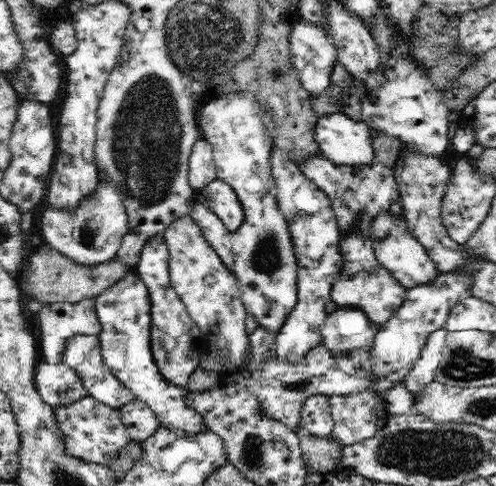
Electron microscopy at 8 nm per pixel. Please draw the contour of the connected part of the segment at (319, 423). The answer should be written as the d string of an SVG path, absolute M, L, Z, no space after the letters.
M312 395L306 398L301 410L300 425L308 435L332 438L334 423L329 397Z

